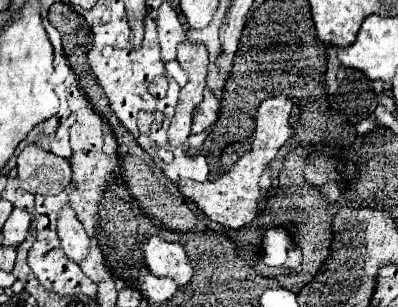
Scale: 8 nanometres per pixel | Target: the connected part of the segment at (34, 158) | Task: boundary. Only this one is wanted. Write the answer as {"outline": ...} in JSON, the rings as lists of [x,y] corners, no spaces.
{"outline":[[[28,144],[16,158],[20,186],[32,194],[58,194],[70,184],[70,164],[48,150]]]}

